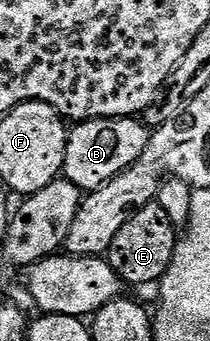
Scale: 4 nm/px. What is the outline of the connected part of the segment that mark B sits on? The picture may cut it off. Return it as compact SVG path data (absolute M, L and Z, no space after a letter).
M139 118L85 120L76 123L67 133L62 175L84 193L93 192L96 188L105 186L105 182L121 174L129 166L133 166L137 158L141 158L148 135L148 125Z

